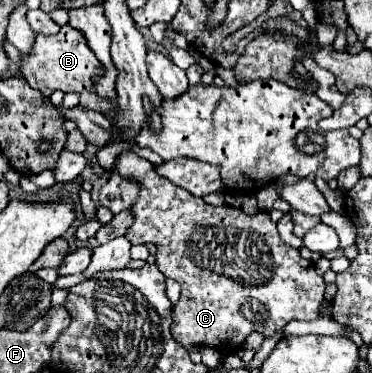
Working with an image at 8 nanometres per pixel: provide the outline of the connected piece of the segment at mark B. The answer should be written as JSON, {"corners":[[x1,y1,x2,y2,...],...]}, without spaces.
{"corners":[[64,25,56,35,36,35,34,45,32,45,32,53,22,53,22,65,18,67,20,73,24,75,24,79,28,81,28,85,32,89,38,89,40,93,46,93,46,97,52,95,54,89,62,89,64,93,68,91,76,91,80,93,80,105,94,109,98,113,106,113,108,101,96,95,96,91,92,89,92,77,102,73,100,61,96,59,96,55,88,49,88,45,84,43,84,35,76,29,72,29,70,25]]}

